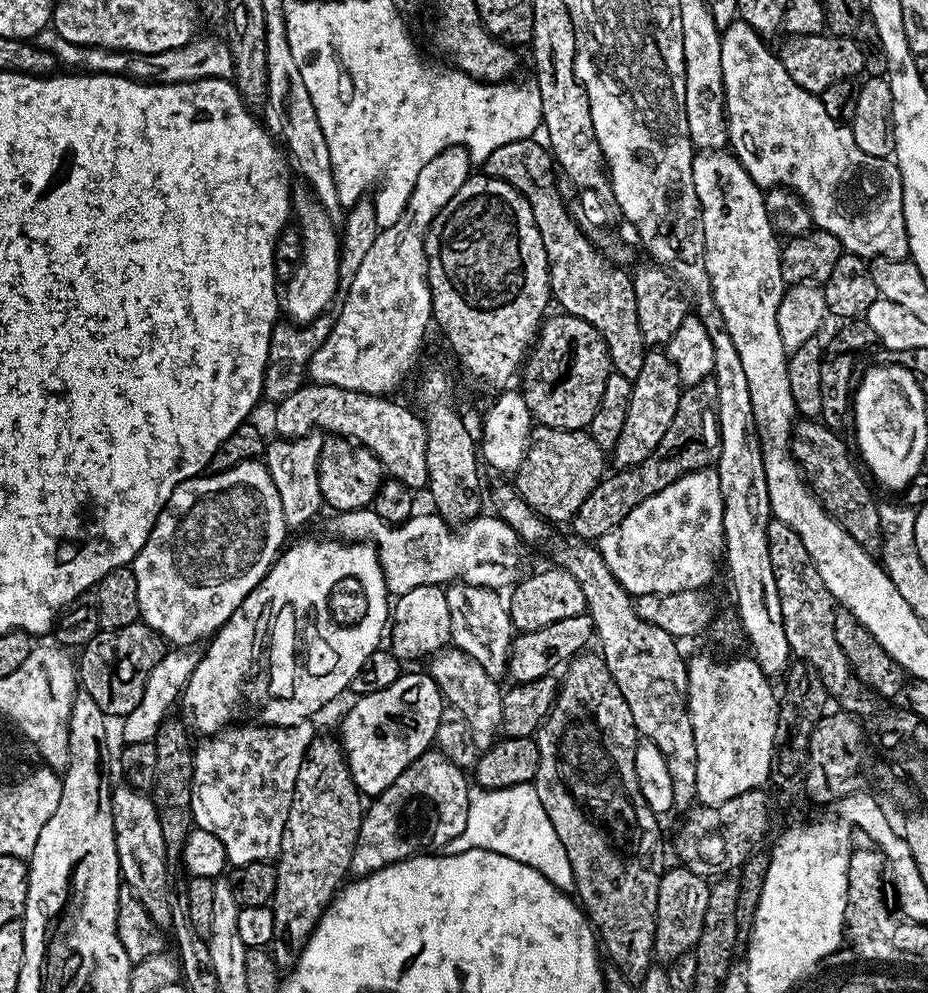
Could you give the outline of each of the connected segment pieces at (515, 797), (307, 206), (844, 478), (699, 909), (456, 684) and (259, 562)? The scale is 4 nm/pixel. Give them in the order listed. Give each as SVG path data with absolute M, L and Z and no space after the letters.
M535 783L486 788L469 795L466 830L462 830L458 838L448 843L447 851L465 852L471 848L490 850L506 858L514 858L514 862L522 862L550 878L550 882L554 882L554 886L563 892L571 893L575 889L576 879L570 858L566 858L566 849L562 847L562 842L558 842L558 834L554 834L554 826L550 826L550 818L546 818L542 802L538 802Z
M306 186L292 188L292 211L295 227L300 231L300 260L295 263L293 276L282 292L282 312L293 325L307 326L325 315L324 311L337 299L342 288L340 279L340 240L333 220L326 214L316 195Z
M804 418L795 425L790 451L820 505L836 519L842 530L846 530L846 534L854 538L854 542L858 542L858 546L862 546L864 552L876 554L879 553L884 537L880 521L880 504L872 497L872 492L864 481L865 473L858 467L853 449L850 444L848 449L847 442L840 435L839 431L826 427L823 422Z
M683 866L669 867L661 876L658 886L658 910L654 928L653 955L664 966L681 959L682 954L695 949L705 921L706 907L709 902L709 881L694 874Z
M449 646L442 652L435 653L427 661L426 671L436 680L440 695L449 705L457 707L464 715L469 734L480 750L495 744L501 735L502 722L502 688L497 681L478 662L474 662L467 654L455 646Z
M247 460L230 470L201 474L182 482L176 487L174 494L170 494L166 506L158 514L158 518L150 530L150 538L146 538L146 546L142 546L142 550L130 565L134 578L137 579L139 619L152 627L172 646L196 646L199 640L201 642L207 641L215 636L218 629L230 618L230 614L234 614L234 610L238 610L240 603L263 582L265 574L268 573L269 568L276 561L276 557L285 547L284 535L289 535L289 532L290 529L282 514L282 498L278 498L278 490L270 478L267 463L260 460Z

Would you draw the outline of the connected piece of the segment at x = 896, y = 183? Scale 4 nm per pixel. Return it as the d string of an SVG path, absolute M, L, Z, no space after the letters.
M737 18L720 37L722 42L722 86L724 87L724 107L728 117L728 144L731 155L740 161L740 165L750 174L750 178L760 187L761 190L771 190L773 188L787 188L796 193L808 207L808 213L812 216L813 225L821 232L834 234L838 242L846 252L853 252L856 256L863 256L865 260L871 262L876 257L890 258L891 260L907 260L910 253L908 251L908 231L906 230L906 218L904 217L904 183L900 177L900 167L896 165L895 159L883 156L874 158L874 154L866 154L854 142L854 134L851 127L846 124L834 122L830 114L826 114L826 106L822 106L819 95L814 92L802 90L790 74L786 74L786 66L782 66L779 55L767 48L765 41L752 27L744 20Z

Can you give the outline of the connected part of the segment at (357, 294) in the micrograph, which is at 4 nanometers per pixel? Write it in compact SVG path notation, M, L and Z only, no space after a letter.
M446 147L433 154L426 166L418 170L418 178L411 181L410 191L399 209L400 217L393 224L388 224L385 228L383 225L377 231L374 246L370 246L366 258L362 258L358 274L354 274L354 278L347 281L346 291L343 293L344 301L343 296L339 301L340 313L336 320L331 321L330 334L318 346L308 363L306 376L311 383L364 392L367 396L392 394L399 386L400 379L411 368L424 344L428 324L433 323L432 291L428 285L428 259L424 240L442 206L446 206L446 202L450 202L450 198L454 198L454 194L458 194L458 190L468 181L470 163L469 152L464 147Z

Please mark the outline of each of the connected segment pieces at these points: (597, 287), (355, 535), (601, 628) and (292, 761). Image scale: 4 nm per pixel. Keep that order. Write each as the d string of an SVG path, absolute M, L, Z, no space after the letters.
M529 138L510 142L506 146L498 146L498 150L494 150L494 154L490 154L490 158L482 161L483 175L505 180L510 186L514 186L519 192L523 192L534 210L534 222L537 223L538 231L542 234L542 246L546 250L546 258L548 259L548 285L552 287L551 299L555 303L557 300L564 307L561 309L567 315L577 316L586 322L590 322L590 326L594 326L594 330L603 334L604 340L608 344L608 353L612 359L614 371L622 374L622 378L634 381L641 373L646 345L642 338L642 330L638 326L638 310L634 298L632 276L629 273L624 273L627 271L621 265L612 263L592 243L587 231L576 225L576 220L568 213L563 198L552 189L553 157L550 155L549 149L543 143L540 145L538 141L539 139Z
M371 507L341 512L331 518L333 520L329 522L328 528L332 531L329 533L335 539L341 542L367 542L376 549L380 565L384 571L384 581L389 593L392 593L395 597L409 593L415 587L426 585L446 586L458 580L458 572L460 572L460 548L458 548L458 542L448 538L446 529L451 525L445 523L444 519L435 512L429 512L429 514L415 513L400 525L388 524Z
M515 483L496 484L492 488L491 511L509 526L513 535L519 537L525 545L548 544L552 551L551 563L557 568L566 570L582 586L587 615L592 618L595 635L600 636L600 648L606 666L618 686L622 690L622 698L626 698L626 706L630 706L630 714L634 718L637 733L643 739L654 742L658 750L666 758L666 766L670 770L670 778L674 782L674 805L677 809L687 809L696 800L696 743L694 742L694 726L688 713L688 665L685 657L680 657L677 637L666 634L666 630L658 630L658 626L650 626L642 618L638 618L633 597L628 595L623 586L610 574L610 568L600 554L599 547L575 538L556 540L556 532L551 523L539 516L526 501L521 498Z
M244 722L239 726L229 726L221 728L219 732L209 735L208 740L192 757L192 823L195 827L202 830L210 830L210 834L214 834L214 838L222 838L222 846L226 846L226 854L228 855L229 865L249 864L250 862L271 861L280 855L280 843L282 842L282 834L286 826L286 818L290 810L290 802L294 798L294 786L298 782L298 770L302 770L302 762L306 750L310 746L314 729L311 723L305 722L288 728L278 728L270 724L261 724L259 722Z

